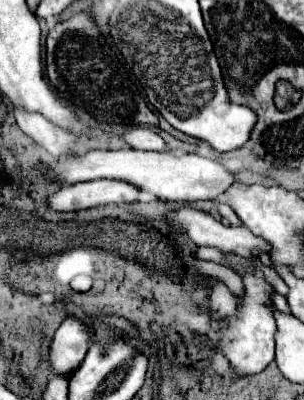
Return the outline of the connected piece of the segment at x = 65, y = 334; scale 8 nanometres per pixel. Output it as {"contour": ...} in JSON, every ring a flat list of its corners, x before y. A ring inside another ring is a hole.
{"contour":[[67,317,61,327,55,331,55,337,49,345,49,365,55,375,69,375,85,357,85,351,89,349,89,335,87,327,75,319]]}

